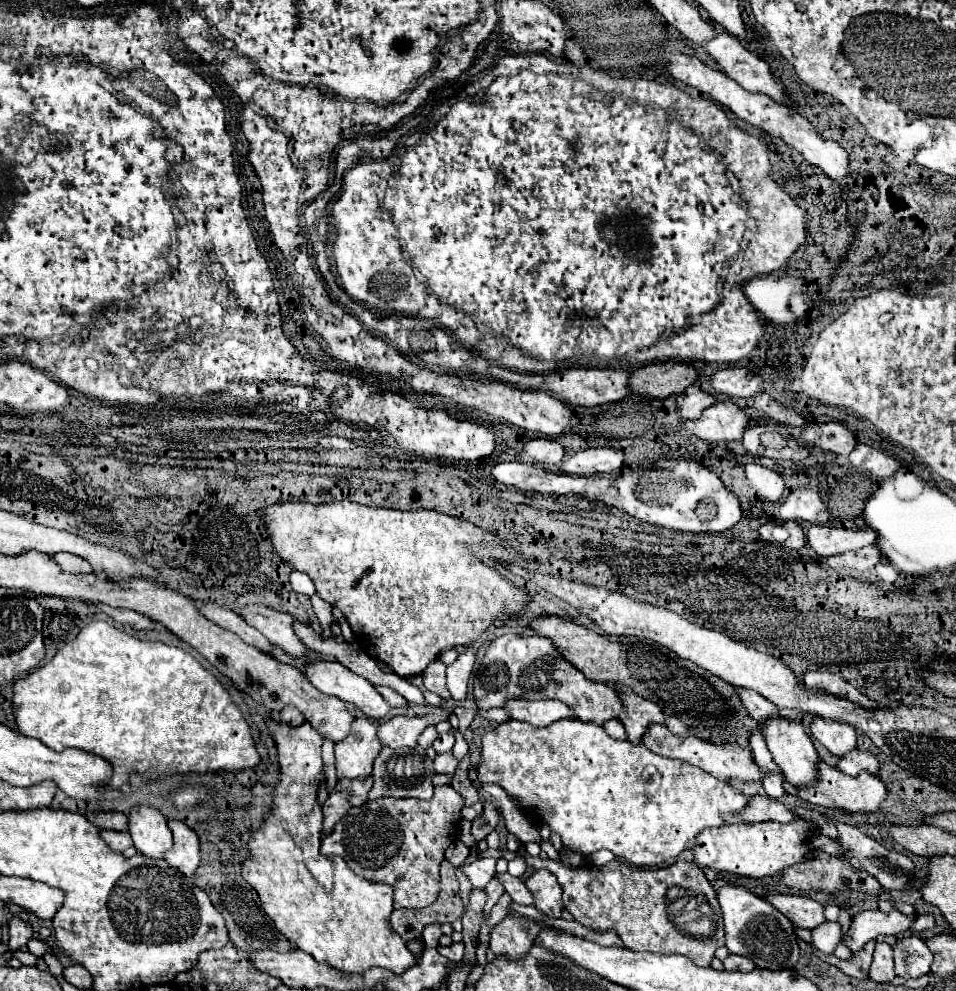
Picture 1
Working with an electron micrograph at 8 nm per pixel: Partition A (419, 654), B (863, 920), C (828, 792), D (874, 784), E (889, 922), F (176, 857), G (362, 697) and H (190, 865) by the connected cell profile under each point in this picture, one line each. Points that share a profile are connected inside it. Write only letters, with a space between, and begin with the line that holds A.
A
B E
C D
F H
G

